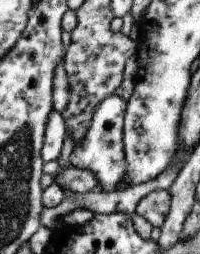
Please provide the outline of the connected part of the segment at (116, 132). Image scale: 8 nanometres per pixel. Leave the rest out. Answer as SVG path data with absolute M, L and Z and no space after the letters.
M115 93L102 100L93 111L88 131L83 135L81 143L73 147L68 159L69 165L92 172L98 180L99 189L105 192L112 192L117 187L120 188L126 175L122 139L124 112L125 101Z

